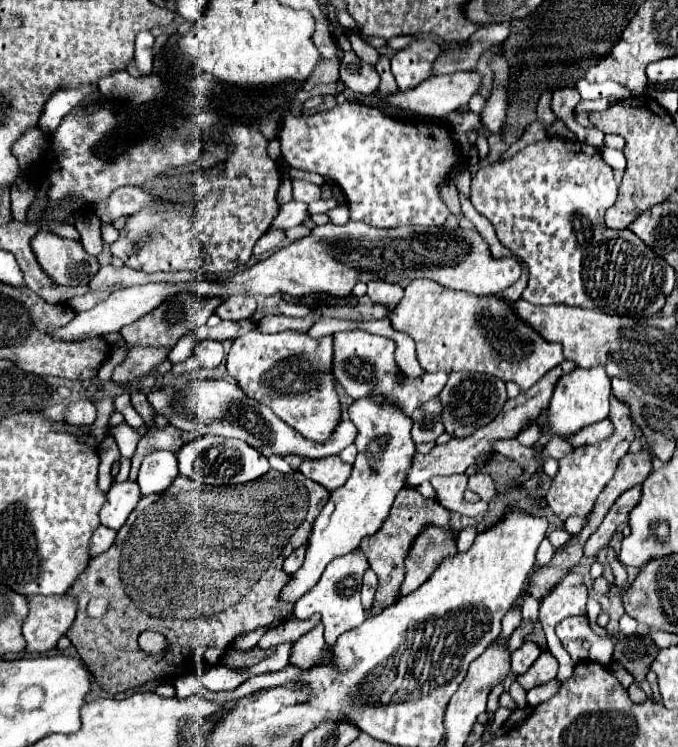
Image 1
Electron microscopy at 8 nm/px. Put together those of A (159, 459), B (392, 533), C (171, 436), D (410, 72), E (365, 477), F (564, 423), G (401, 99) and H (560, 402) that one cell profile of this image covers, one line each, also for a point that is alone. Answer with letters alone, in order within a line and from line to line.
A
B
C
D
E
F H
G

